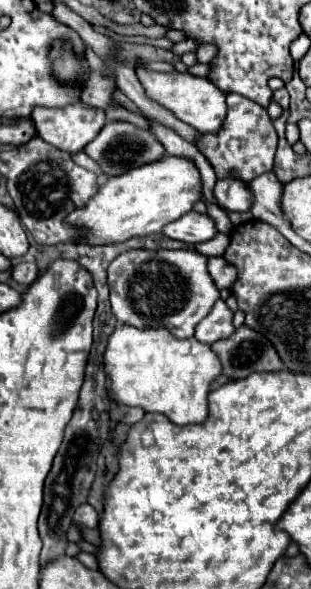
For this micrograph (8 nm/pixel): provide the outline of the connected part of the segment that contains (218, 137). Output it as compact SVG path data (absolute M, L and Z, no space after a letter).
M228 93L228 115L218 133L204 135L196 145L206 155L206 159L212 163L218 177L234 171L244 181L252 181L254 177L266 173L272 169L274 153L278 145L278 135L274 131L272 119L264 107L254 103L248 97L240 97L236 93Z

